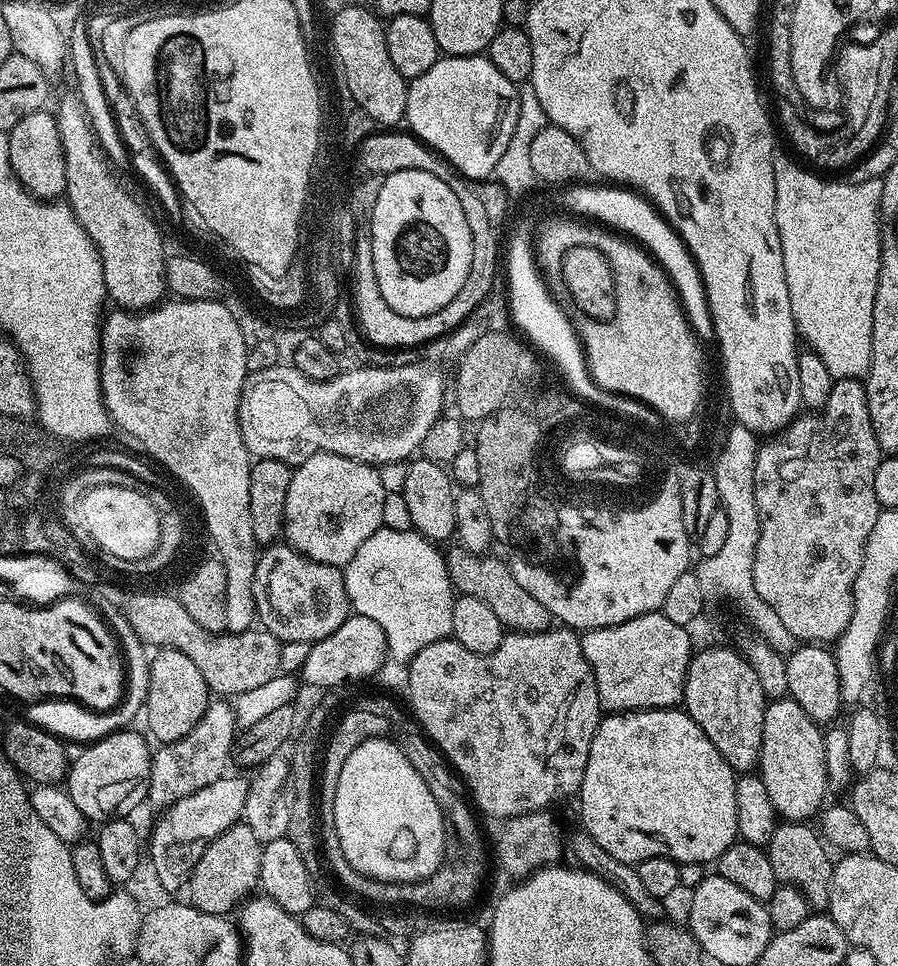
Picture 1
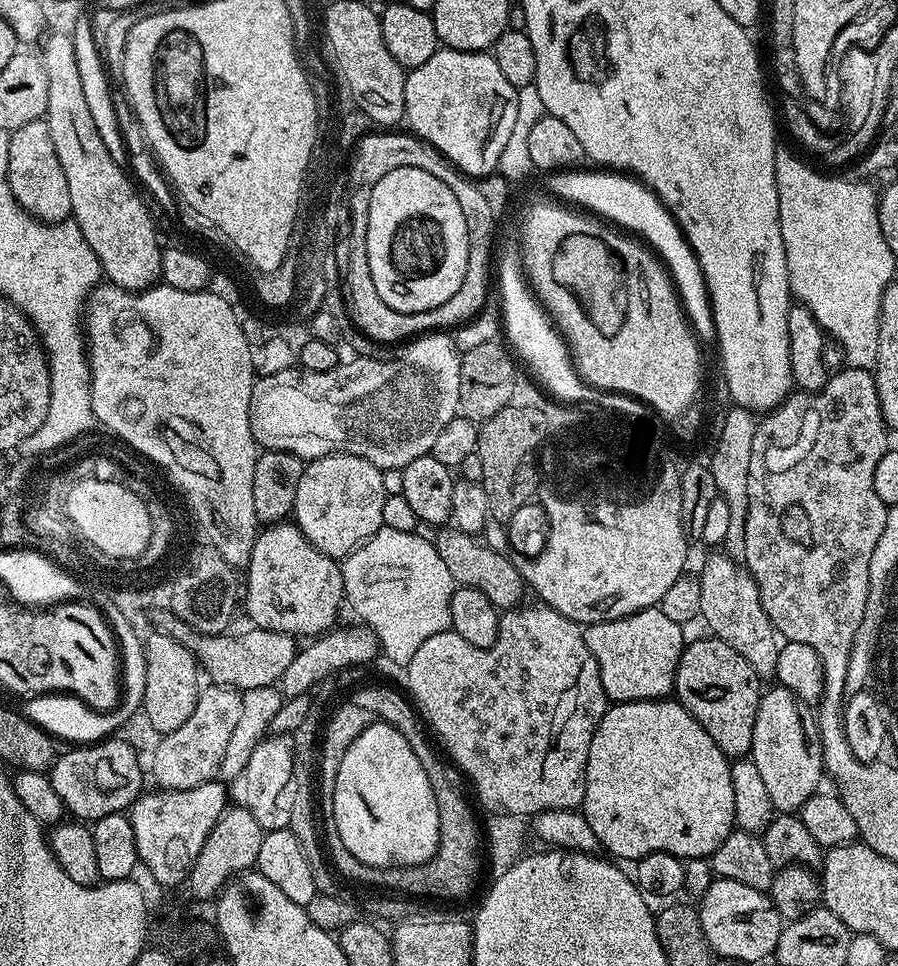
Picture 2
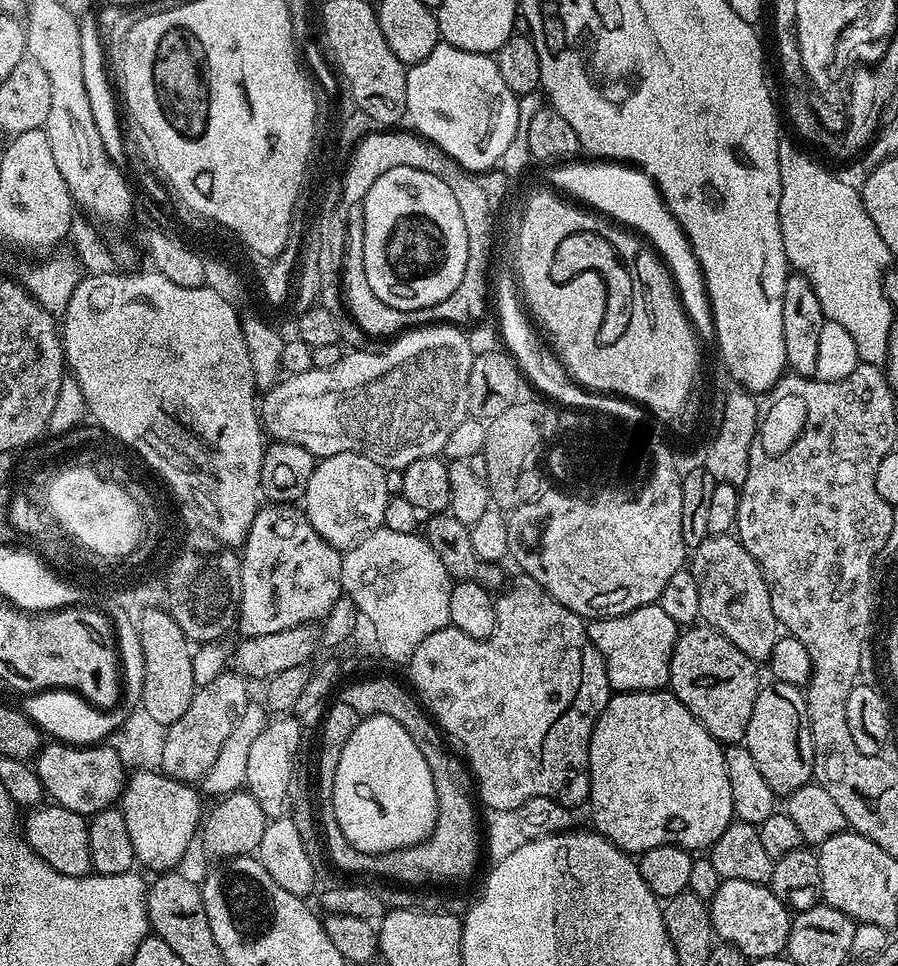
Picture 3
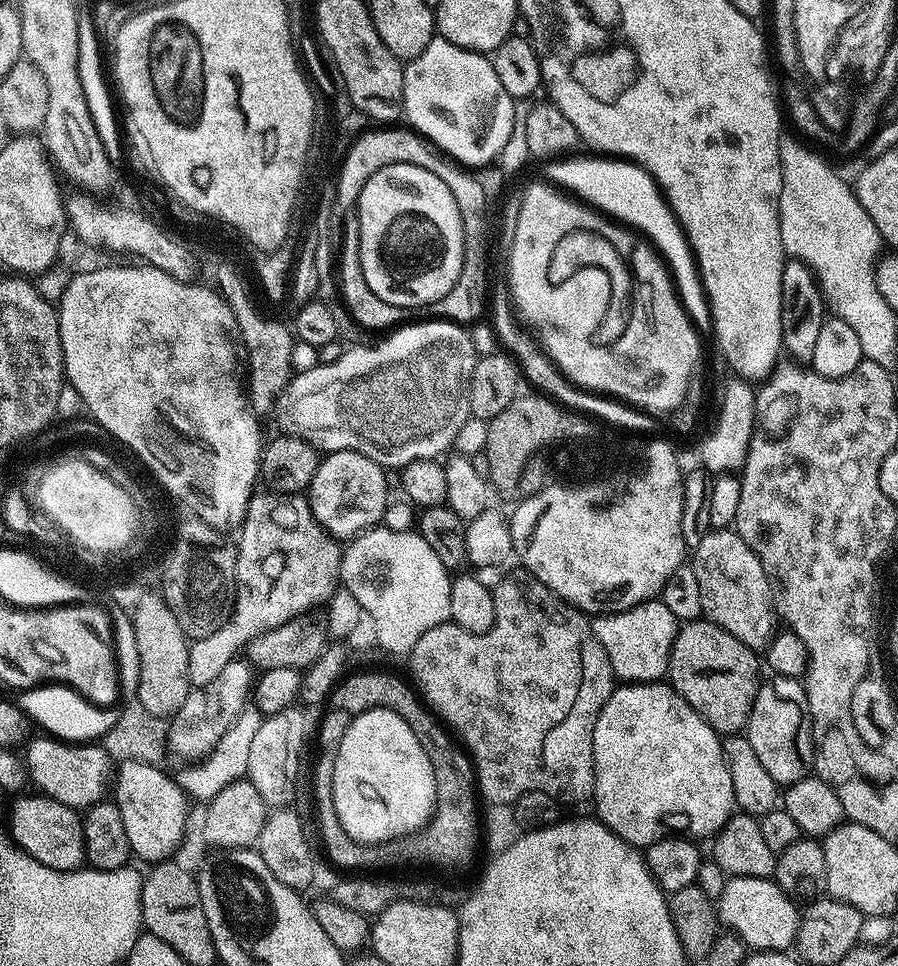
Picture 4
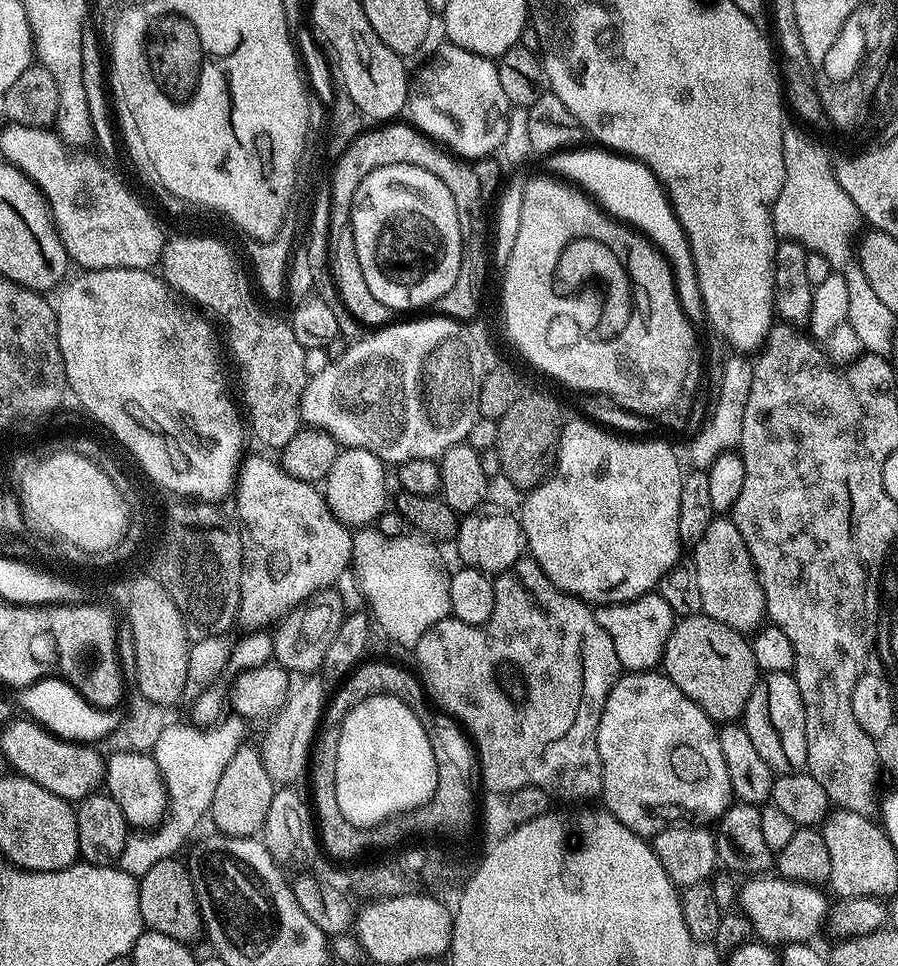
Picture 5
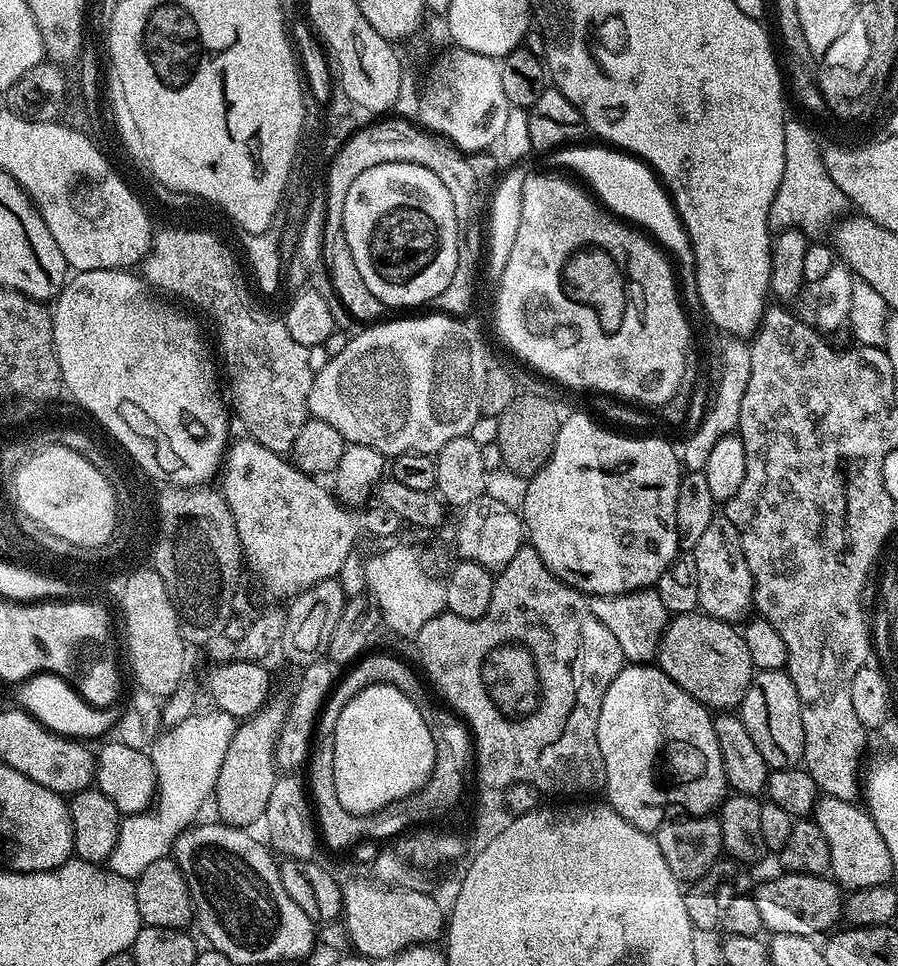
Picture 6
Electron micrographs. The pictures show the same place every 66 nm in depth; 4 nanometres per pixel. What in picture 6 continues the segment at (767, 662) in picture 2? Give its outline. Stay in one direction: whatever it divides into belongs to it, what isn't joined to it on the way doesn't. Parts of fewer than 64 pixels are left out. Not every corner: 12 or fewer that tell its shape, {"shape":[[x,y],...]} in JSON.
{"shape":[[716,515],[690,554],[699,611],[747,621],[754,578],[734,522]]}

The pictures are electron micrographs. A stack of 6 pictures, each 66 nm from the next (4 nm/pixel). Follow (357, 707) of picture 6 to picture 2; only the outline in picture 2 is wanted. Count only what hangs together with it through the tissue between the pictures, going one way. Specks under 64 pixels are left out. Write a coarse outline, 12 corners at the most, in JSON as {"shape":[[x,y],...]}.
{"shape":[[393,724],[346,750],[332,817],[366,866],[438,850],[436,791]]}

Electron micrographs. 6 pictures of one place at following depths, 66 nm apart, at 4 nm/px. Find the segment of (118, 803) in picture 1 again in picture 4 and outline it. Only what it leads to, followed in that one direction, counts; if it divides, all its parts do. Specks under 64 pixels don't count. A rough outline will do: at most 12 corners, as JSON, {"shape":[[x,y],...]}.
{"shape":[[27,741],[27,779],[77,810],[105,799],[114,764],[99,743]]}

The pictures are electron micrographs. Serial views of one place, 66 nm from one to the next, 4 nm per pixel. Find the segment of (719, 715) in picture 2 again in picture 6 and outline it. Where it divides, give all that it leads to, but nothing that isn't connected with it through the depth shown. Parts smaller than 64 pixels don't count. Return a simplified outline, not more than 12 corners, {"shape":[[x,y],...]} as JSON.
{"shape":[[699,610],[669,619],[658,666],[720,714],[754,675],[741,629]]}

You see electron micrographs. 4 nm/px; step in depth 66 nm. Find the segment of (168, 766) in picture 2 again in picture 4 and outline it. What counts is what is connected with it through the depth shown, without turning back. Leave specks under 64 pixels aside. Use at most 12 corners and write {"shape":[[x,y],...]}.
{"shape":[[227,663],[169,721],[169,749],[213,746],[244,711],[253,665]]}

